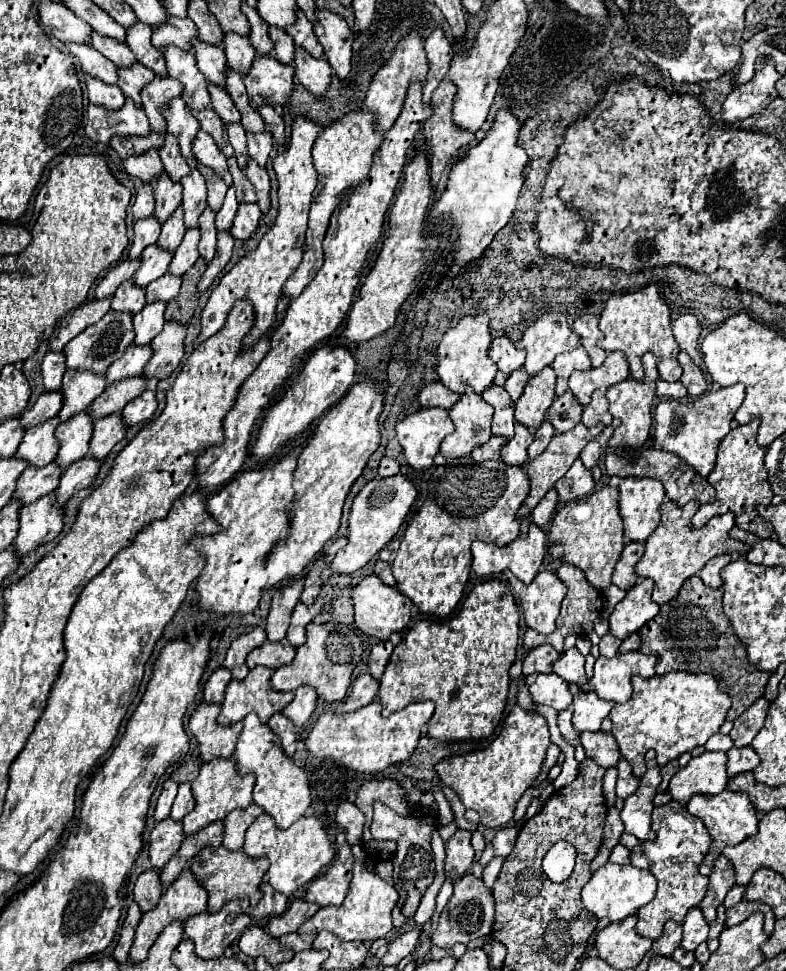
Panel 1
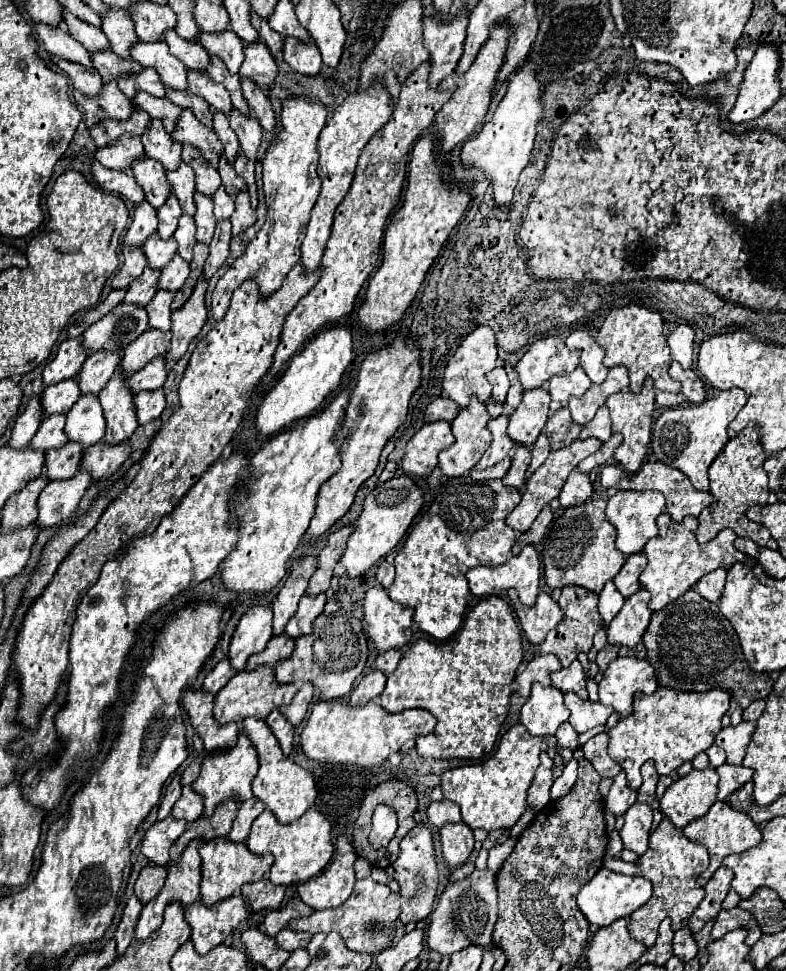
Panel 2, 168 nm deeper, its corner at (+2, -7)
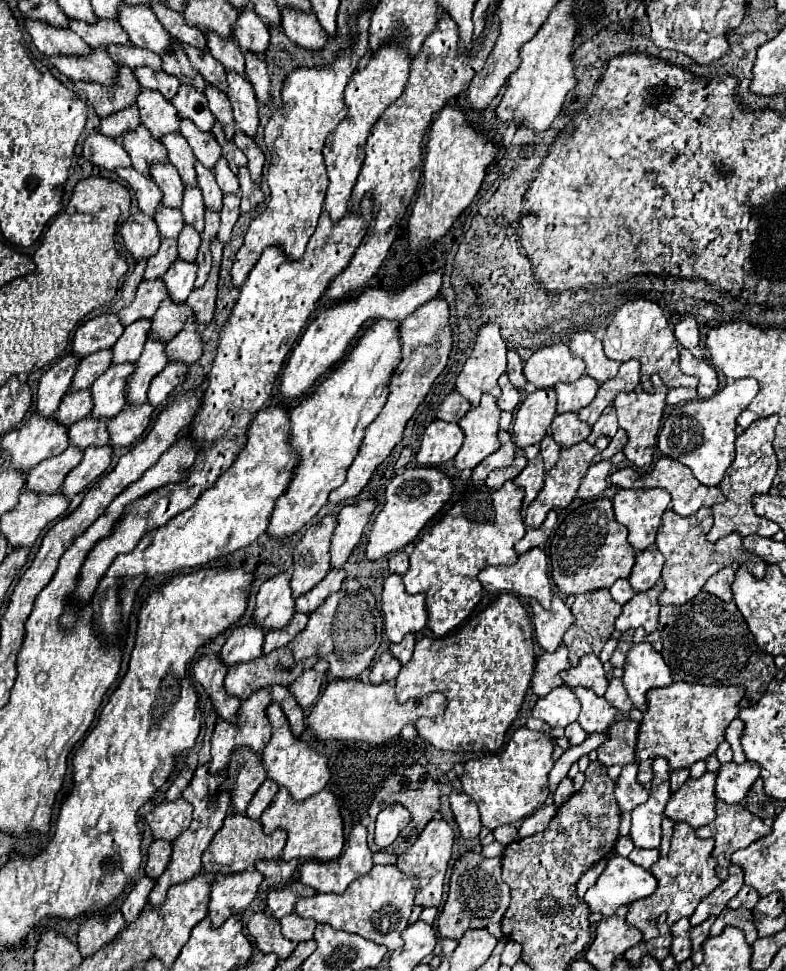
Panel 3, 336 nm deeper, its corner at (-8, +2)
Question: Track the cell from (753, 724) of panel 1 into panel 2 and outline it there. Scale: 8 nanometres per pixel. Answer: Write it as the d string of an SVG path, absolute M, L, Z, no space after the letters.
M741 721L739 725L735 727L727 727L723 729L717 737L715 737L715 743L719 747L725 749L727 753L727 761L731 765L741 765L743 763L743 757L745 757L745 751L751 743L751 737L755 733L757 725L753 721Z

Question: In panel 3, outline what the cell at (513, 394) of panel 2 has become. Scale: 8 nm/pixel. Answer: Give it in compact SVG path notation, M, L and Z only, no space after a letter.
M509 350L507 352L507 376L513 382L513 386L519 388L519 390L523 390L525 384L527 384L527 380L523 378L523 372L521 370L523 370L523 364L521 364L519 354L515 350Z

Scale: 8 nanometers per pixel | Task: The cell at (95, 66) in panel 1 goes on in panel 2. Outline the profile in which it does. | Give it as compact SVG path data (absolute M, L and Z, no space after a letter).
M35 25L35 29L37 29L39 39L43 41L43 47L51 55L55 55L59 59L65 59L65 61L71 61L71 63L79 63L79 65L83 65L87 69L93 67L89 51L85 51L85 47L81 47L63 29L51 29L51 27L41 27L41 25Z

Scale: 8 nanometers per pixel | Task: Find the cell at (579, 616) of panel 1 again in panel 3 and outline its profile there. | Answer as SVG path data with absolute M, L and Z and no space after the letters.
M603 588L603 590L597 590L595 594L575 596L571 612L575 616L575 624L567 630L567 634L563 636L563 642L569 650L571 666L577 666L581 656L585 656L585 654L597 654L599 656L603 644L611 638L611 634L615 630L615 618L621 614L621 606L611 598L611 592Z

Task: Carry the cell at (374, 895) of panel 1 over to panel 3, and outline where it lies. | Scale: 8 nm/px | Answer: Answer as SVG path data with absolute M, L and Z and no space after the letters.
M373 866L363 878L351 882L343 894L315 894L299 898L295 912L301 918L313 918L331 924L337 930L359 934L375 944L383 944L391 952L403 946L401 932L407 928L419 882L419 877L403 874L397 866Z

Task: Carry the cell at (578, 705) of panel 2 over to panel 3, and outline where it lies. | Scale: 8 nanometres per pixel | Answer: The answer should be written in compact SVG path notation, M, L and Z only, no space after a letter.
M575 690L577 700L581 702L581 714L577 722L587 734L607 734L611 724L615 722L617 710L601 696L591 690Z

